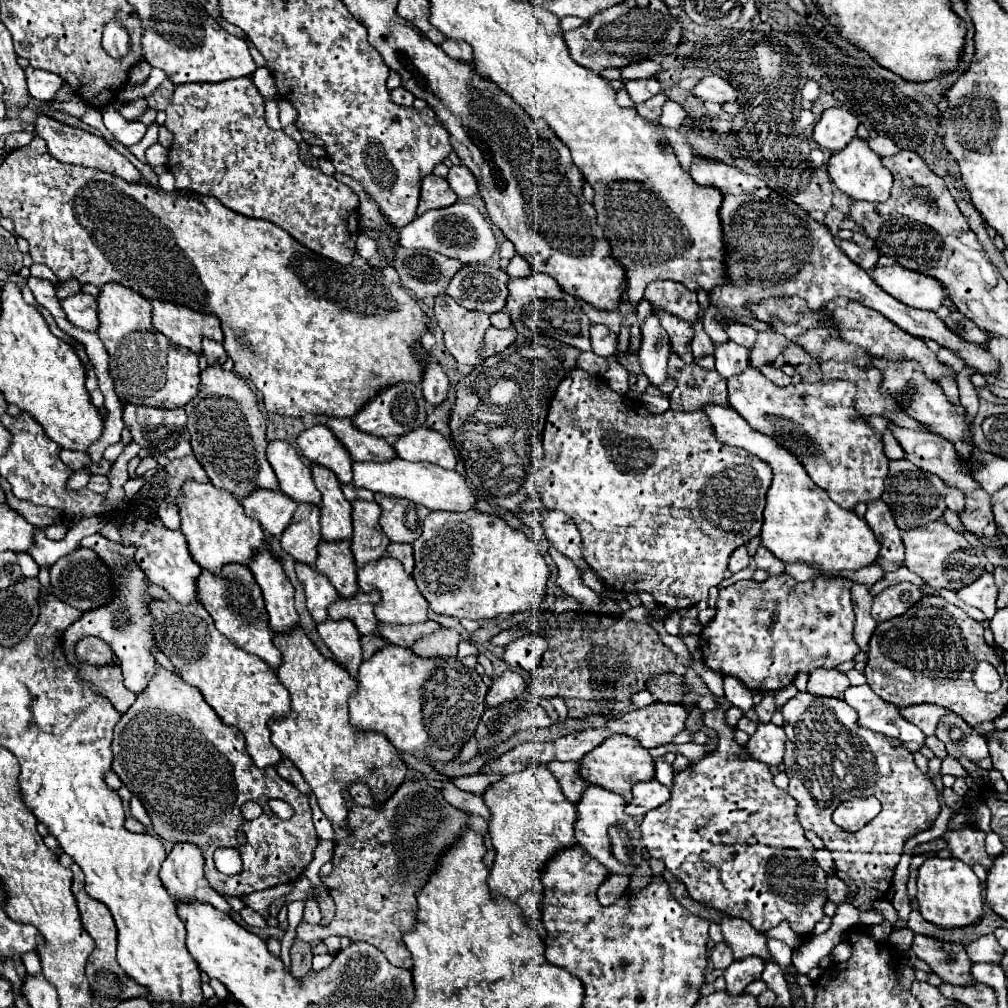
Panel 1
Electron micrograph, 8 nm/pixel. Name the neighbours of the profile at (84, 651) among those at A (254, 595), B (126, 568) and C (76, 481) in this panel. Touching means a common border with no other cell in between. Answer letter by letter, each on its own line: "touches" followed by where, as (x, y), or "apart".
A: apart
B: touches (95, 637)
C: apart

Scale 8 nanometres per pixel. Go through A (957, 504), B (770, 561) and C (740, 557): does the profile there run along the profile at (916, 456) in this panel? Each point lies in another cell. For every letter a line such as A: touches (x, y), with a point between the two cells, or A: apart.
A: touches (956, 487)
B: apart
C: apart

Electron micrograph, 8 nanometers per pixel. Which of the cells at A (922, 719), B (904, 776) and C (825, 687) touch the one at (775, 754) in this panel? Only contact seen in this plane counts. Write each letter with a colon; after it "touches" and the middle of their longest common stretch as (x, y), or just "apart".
A: apart
B: touches (784, 743)
C: apart

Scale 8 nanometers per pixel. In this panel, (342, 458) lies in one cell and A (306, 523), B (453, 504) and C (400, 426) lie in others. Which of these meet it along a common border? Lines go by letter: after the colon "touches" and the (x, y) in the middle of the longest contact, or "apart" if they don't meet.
A: apart
B: touches (352, 471)
C: apart

